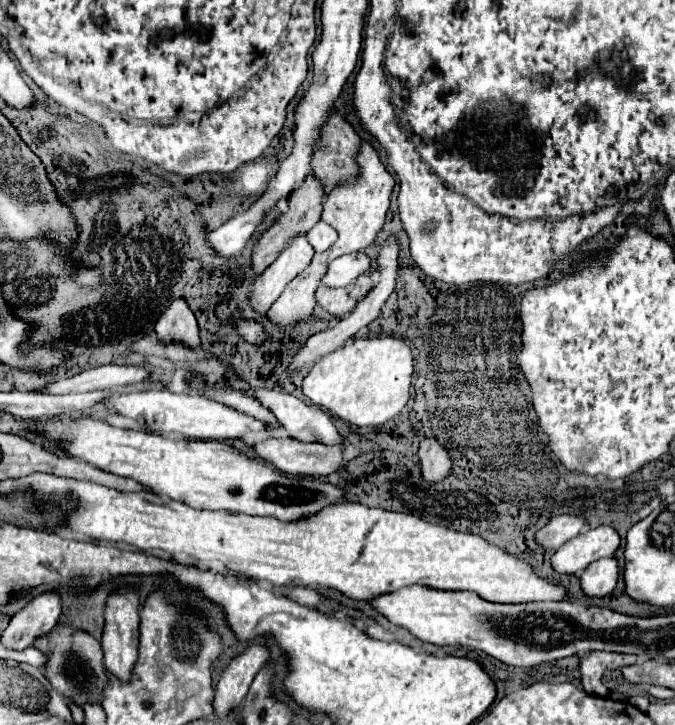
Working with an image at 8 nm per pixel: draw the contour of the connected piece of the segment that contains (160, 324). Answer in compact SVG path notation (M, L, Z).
M184 299L172 301L156 319L154 323L156 335L162 341L184 341L184 345L200 347L198 339L198 323L194 313L190 311Z

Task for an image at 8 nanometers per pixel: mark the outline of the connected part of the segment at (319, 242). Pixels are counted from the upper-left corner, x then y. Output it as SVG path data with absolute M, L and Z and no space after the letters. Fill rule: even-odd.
M324 221L316 223L316 225L306 233L306 237L308 237L308 241L310 241L310 245L314 247L316 253L328 251L328 249L338 241L338 233L336 233L330 225L326 225Z

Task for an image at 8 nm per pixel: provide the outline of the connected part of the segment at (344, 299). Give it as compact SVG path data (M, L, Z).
M324 285L316 289L316 301L324 311L338 317L350 313L356 305L356 301L348 297L348 289L328 289Z

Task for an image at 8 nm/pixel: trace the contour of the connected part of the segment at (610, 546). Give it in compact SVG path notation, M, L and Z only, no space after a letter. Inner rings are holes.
M596 527L580 533L564 543L550 559L558 575L580 575L584 567L602 557L612 557L620 545L620 537L612 527Z

